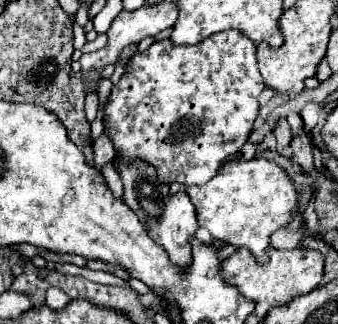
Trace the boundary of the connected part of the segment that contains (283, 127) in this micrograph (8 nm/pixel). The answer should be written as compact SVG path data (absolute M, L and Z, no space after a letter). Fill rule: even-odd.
M282 118L282 120L278 120L278 124L276 124L276 128L274 128L274 134L276 134L276 138L278 138L278 152L284 152L284 148L290 144L290 140L292 140L292 132L290 132L290 126L288 126L288 122Z

